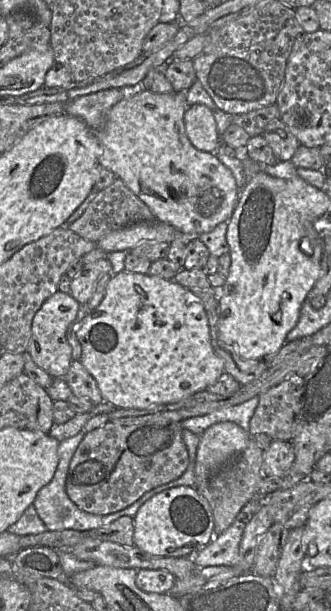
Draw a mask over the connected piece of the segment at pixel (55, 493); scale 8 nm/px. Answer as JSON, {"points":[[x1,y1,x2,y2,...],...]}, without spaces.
{"points":[[183,429,182,436,183,436,183,441,186,445,187,452,188,452,188,465,185,469,185,471,175,480,168,482,166,484,160,485,146,493,143,494,143,496,135,501,133,504,130,506,114,512,110,514,105,514,105,515,97,515,97,514,92,514,85,512,81,509,79,509,74,502,71,501,71,499,68,497,66,490,65,490,65,482,66,482,66,476,67,476,67,471,69,468,70,461,79,445,81,440,83,439,85,433,79,431,76,435,72,437,68,437,62,441,59,442,58,445,58,464,57,468,55,471,55,474,51,481,43,486,38,493,35,496,35,499,32,503,32,505,35,507,36,512,38,516,41,518,41,520,44,522,46,525,47,529,50,531,61,531,61,530,68,530,68,529,73,529,73,530,79,530,79,531,85,531,85,530,91,530,91,529,96,529,100,527,104,527,112,523,113,521,117,520,118,518,122,516,130,516,134,517,135,514,137,513,138,509,152,496,154,496,157,493,160,493,164,490,170,489,175,486,191,486,195,487,196,486,196,478,195,478,195,460,196,460,196,453,197,453,197,448,200,442,200,436,191,432,188,429]]}

